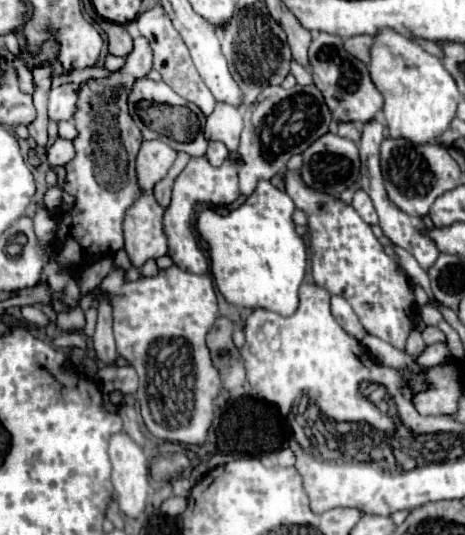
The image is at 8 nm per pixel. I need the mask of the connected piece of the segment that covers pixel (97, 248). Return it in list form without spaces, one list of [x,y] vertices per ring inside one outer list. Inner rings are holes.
[[[146,37],[134,39],[134,49],[126,57],[124,67],[110,73],[110,77],[88,79],[78,89],[74,127],[78,131],[76,139],[72,139],[76,155],[66,165],[66,181],[64,189],[74,197],[74,207],[60,213],[56,225],[56,239],[50,249],[46,249],[48,259],[42,267],[40,281],[48,283],[50,293],[62,293],[62,299],[52,299],[50,307],[60,311],[72,311],[80,301],[80,291],[72,291],[72,279],[68,279],[68,267],[74,265],[76,245],[84,253],[94,255],[114,255],[124,247],[122,237],[122,215],[130,203],[140,195],[138,179],[136,179],[136,155],[142,143],[142,133],[136,127],[134,119],[128,113],[128,95],[132,85],[146,77],[152,69],[152,47]],[[100,123],[116,123],[116,127],[104,127]]]

